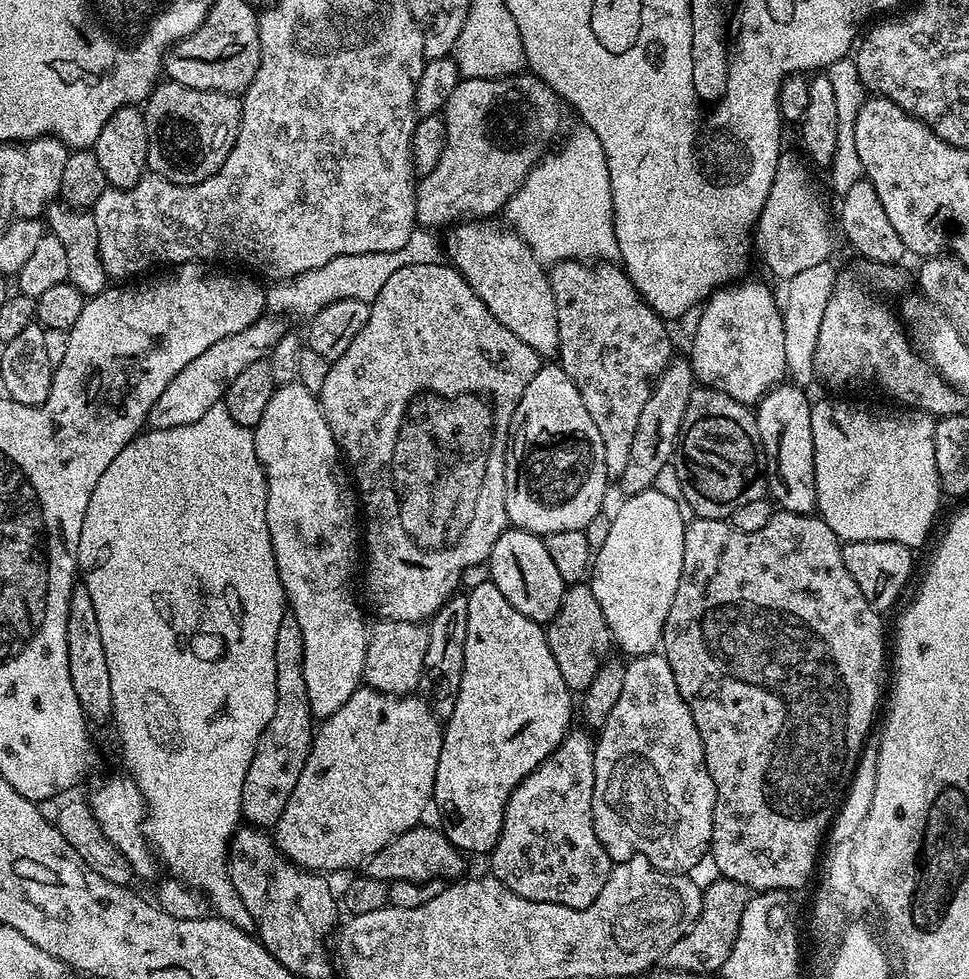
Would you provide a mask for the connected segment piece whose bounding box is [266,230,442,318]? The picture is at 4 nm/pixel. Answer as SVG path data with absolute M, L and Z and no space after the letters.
M428 230L413 231L412 237L393 252L371 252L370 254L346 254L342 258L330 258L326 266L318 266L314 270L303 272L295 280L280 282L276 288L267 293L266 304L273 313L301 312L304 318L311 318L320 309L335 300L361 300L371 305L378 298L382 286L394 274L394 270L402 270L402 266L415 264L434 264L441 259L442 248L432 241L433 233Z

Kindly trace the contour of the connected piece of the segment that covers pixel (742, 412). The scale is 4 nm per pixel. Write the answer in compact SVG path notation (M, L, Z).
M696 386L681 422L674 467L678 482L682 482L684 500L690 502L699 518L728 520L738 506L765 499L768 473L764 470L755 411L713 388Z

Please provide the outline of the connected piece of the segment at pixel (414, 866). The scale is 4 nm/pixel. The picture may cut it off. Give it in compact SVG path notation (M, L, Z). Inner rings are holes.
M417 826L398 834L378 854L369 858L368 863L363 865L363 875L373 876L379 880L443 880L445 882L455 881L463 877L464 860L460 849L450 843L447 835L436 828L424 828Z

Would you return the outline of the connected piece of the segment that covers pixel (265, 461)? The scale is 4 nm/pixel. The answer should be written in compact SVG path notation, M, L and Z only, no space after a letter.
M299 382L281 384L270 394L270 402L266 406L262 418L258 418L253 431L254 450L258 454L258 462L264 468L266 478L266 526L270 530L270 542L274 546L274 558L278 566L278 578L284 587L284 599L291 615L298 618L298 626L302 626L302 642L304 643L304 673L306 674L306 694L310 694L310 710L313 717L323 718L334 714L354 694L354 690L361 687L364 679L364 663L366 662L366 646L368 645L369 625L364 625L364 616L356 605L356 588L352 583L357 583L358 568L356 572L356 548L361 547L362 532L358 527L358 492L342 463L342 453L334 434L330 434L330 426L326 426L326 418L320 409L317 393L312 392L306 385Z

